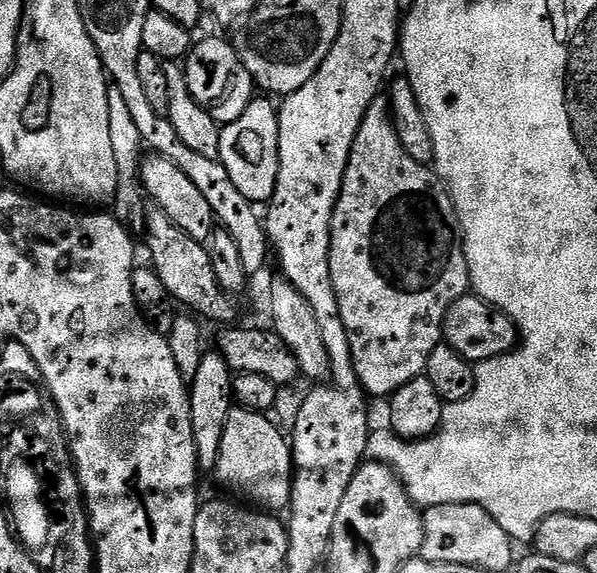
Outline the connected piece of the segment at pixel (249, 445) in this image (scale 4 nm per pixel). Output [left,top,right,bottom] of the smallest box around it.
[214,409,293,513]

